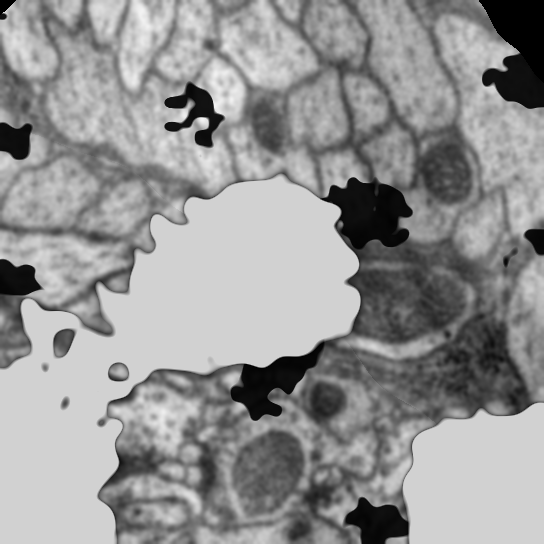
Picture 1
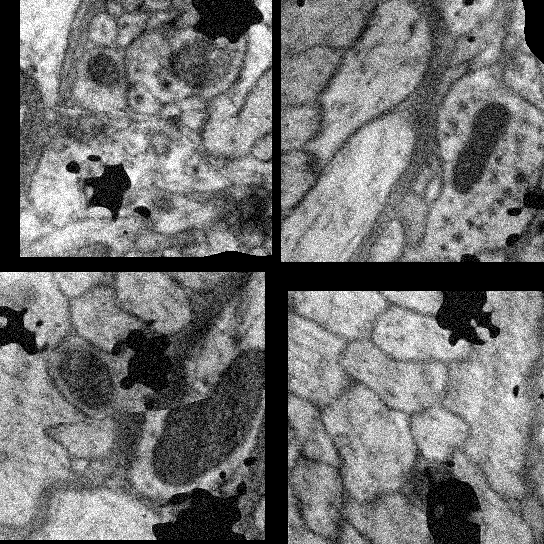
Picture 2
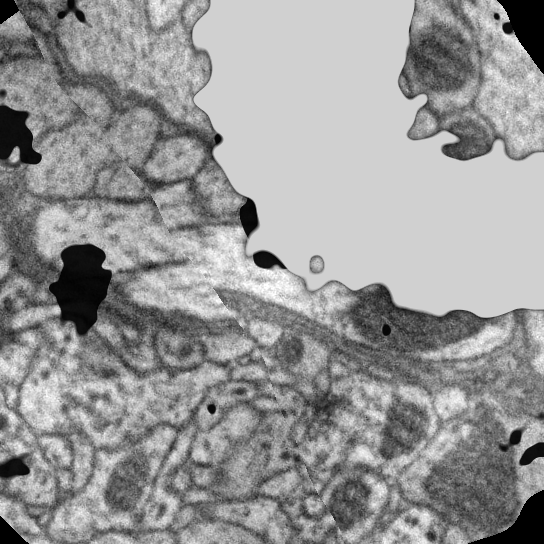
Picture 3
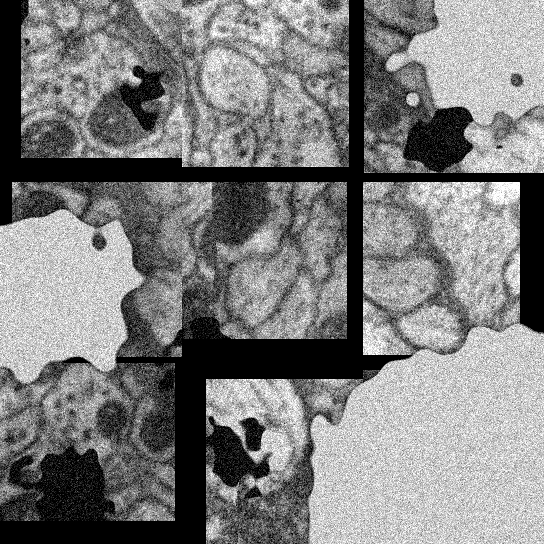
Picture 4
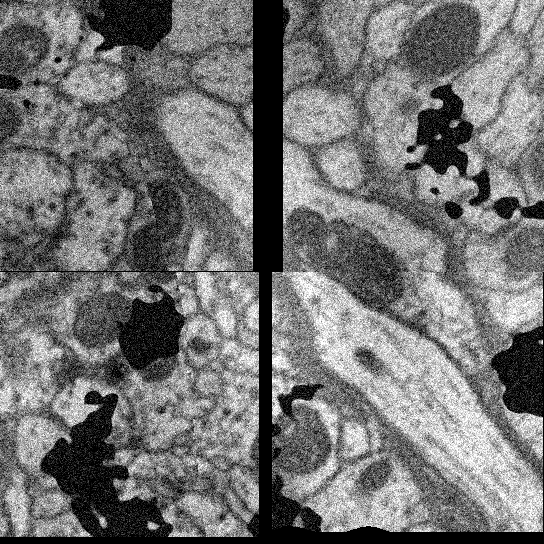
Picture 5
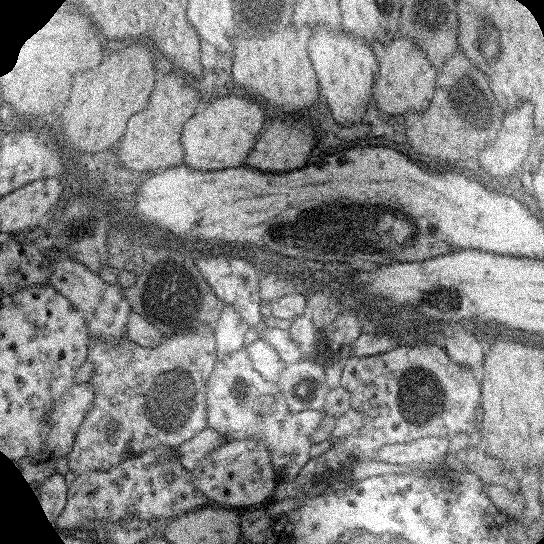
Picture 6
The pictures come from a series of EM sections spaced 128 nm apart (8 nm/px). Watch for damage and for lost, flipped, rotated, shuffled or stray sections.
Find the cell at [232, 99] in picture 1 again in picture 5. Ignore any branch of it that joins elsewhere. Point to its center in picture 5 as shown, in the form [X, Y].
[385, 35]

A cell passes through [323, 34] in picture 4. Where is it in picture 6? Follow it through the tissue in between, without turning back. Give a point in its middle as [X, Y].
[236, 384]

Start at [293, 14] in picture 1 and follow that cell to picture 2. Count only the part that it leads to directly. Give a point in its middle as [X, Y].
[302, 416]

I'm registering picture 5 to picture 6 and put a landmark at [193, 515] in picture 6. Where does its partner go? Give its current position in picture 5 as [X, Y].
[47, 420]

